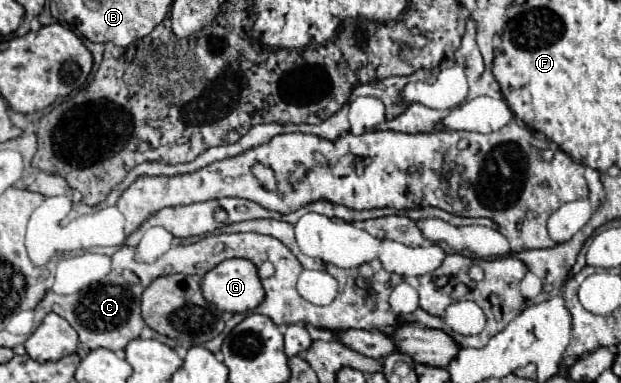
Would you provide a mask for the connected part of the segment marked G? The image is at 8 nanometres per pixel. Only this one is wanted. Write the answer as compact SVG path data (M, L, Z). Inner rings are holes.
M225 259L201 279L203 297L227 313L255 309L263 301L257 267L247 259Z

